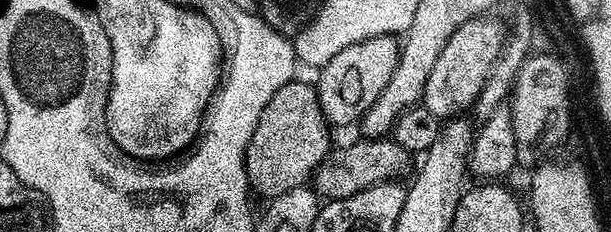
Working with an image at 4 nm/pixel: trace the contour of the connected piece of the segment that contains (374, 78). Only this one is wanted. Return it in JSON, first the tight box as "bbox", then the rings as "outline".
{"bbox":[316,34,400,124],"outline":[[[394,34],[373,36],[367,40],[356,42],[352,46],[344,46],[340,54],[321,65],[322,72],[316,79],[316,91],[325,115],[334,124],[346,124],[349,120],[357,121],[362,113],[367,112],[380,98],[384,86],[392,78],[392,70],[398,65],[400,51],[399,37]]]}

